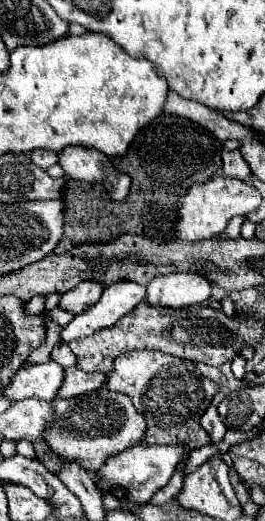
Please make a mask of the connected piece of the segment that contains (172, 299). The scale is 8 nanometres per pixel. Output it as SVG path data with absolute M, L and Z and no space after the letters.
M168 274L148 284L146 302L152 306L182 308L210 298L210 282L202 274Z

